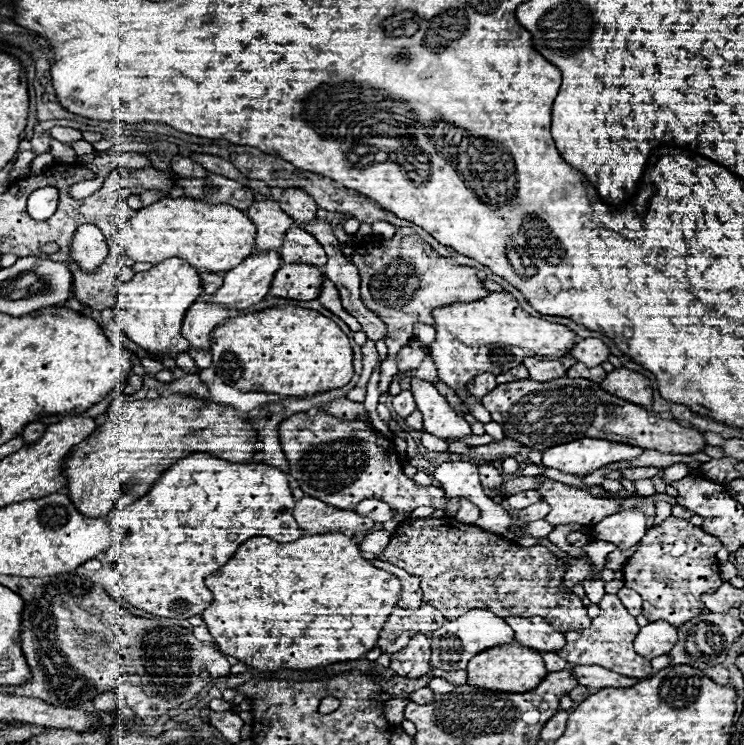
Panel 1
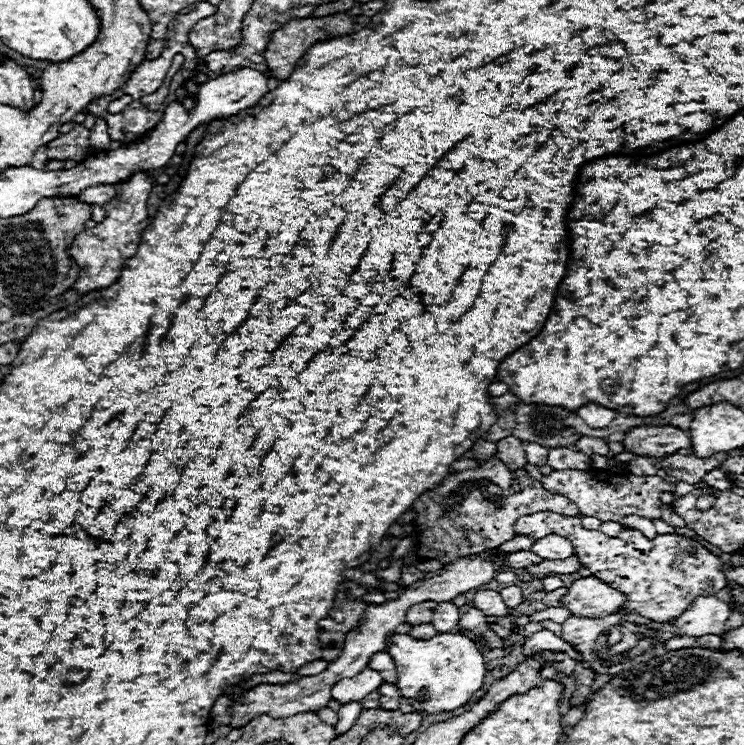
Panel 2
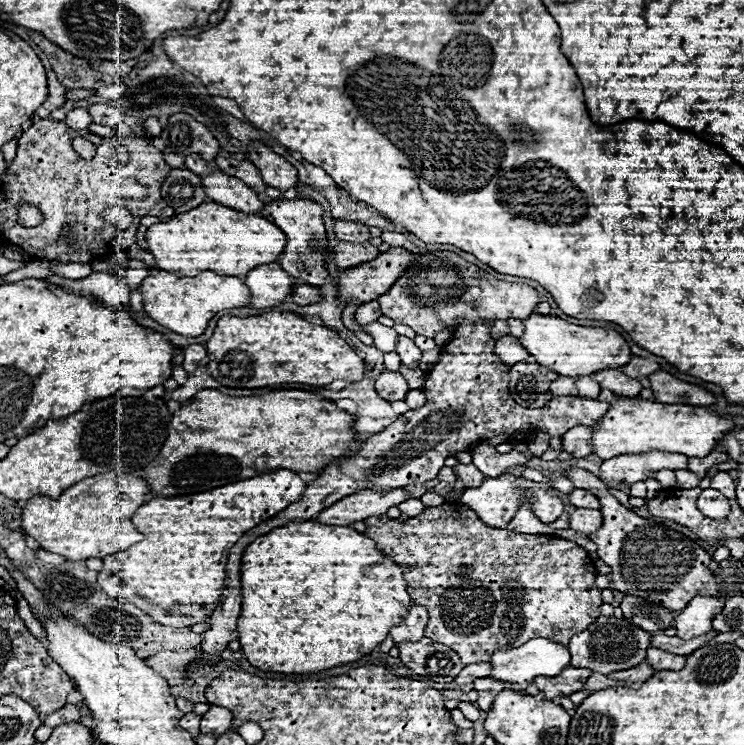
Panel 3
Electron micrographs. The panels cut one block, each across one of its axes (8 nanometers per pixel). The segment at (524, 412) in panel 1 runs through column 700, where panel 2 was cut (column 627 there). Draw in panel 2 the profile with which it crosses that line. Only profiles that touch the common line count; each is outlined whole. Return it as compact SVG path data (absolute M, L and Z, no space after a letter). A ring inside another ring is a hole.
M638 426L626 432L624 448L638 456L670 456L690 448L690 438L676 426Z

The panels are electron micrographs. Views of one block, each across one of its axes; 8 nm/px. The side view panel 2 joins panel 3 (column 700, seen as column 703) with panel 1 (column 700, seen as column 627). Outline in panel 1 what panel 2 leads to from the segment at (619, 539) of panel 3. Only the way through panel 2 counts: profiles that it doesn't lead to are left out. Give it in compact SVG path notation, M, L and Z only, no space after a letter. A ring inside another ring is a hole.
M666 518L660 526L646 530L646 536L640 540L638 552L634 552L624 564L624 584L636 590L644 600L646 620L666 620L676 628L686 624L704 610L700 596L704 592L714 592L722 586L720 580L720 562L716 552L722 548L722 542L702 528L690 524L684 518Z

